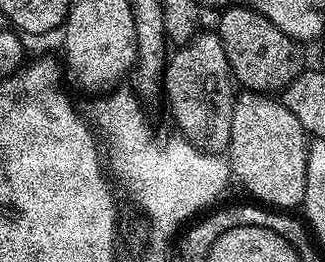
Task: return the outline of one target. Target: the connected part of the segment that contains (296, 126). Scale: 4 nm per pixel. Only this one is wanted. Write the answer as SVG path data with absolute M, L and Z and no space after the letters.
M247 91L236 98L231 140L227 142L225 155L230 162L232 176L237 180L237 183L239 179L240 185L252 195L248 195L252 200L271 209L298 208L305 197L308 146L308 133L303 130L297 117L278 98L258 91Z

